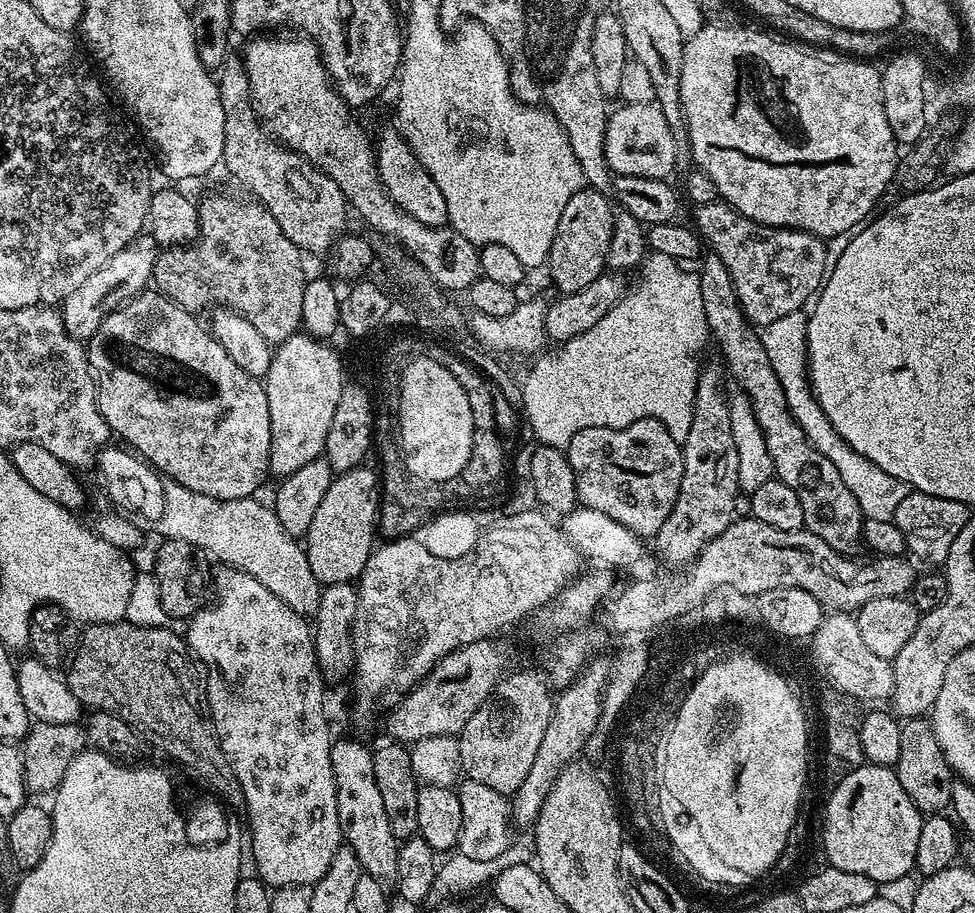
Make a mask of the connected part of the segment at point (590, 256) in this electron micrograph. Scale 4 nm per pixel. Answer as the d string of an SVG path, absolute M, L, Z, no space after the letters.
M585 186L566 202L546 261L548 276L557 293L577 292L604 275L615 225L613 201L595 188Z

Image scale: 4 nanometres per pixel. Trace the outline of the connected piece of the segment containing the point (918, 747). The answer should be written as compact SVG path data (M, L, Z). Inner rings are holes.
M908 718L901 723L900 729L902 739L894 771L898 782L902 782L902 790L910 794L910 802L914 802L921 814L943 813L952 802L954 773L946 762L942 746L934 734L931 719Z

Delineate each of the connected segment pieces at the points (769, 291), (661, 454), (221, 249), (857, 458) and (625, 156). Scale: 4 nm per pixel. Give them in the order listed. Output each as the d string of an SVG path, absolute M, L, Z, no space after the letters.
M723 202L697 204L694 211L695 231L706 238L707 247L709 244L712 247L709 249L722 258L728 268L740 309L749 324L767 326L786 314L801 311L808 292L815 293L823 285L830 256L828 260L825 241L821 237L812 232L801 232L799 228L760 224Z
M651 418L647 420L636 420L632 424L627 424L625 428L587 428L586 430L578 430L578 434L574 434L570 438L570 442L566 445L566 453L569 460L570 468L574 472L574 482L577 484L577 498L583 507L593 508L602 514L606 514L610 518L614 518L614 522L618 522L622 526L626 526L635 536L641 538L655 537L659 528L667 520L667 516L674 508L675 500L679 494L679 484L682 482L683 474L683 454L681 445L674 438L670 438L670 434L666 430L666 426L659 420Z
M208 196L199 201L200 235L187 246L173 246L161 251L156 258L152 280L159 295L167 296L175 304L199 313L199 308L216 304L221 309L236 312L262 334L268 343L278 346L286 338L297 335L302 325L302 294L306 283L304 268L300 265L302 252L282 232L282 228L259 203L243 204L232 196Z
M815 395L804 396L804 404L808 404L808 408L804 408L804 424L808 424L808 428L812 428L812 432L816 432L816 442L813 446L820 444L818 450L824 448L822 454L828 452L826 458L832 456L830 462L836 460L834 466L838 470L838 474L842 474L842 482L846 482L850 494L854 494L861 513L870 520L891 520L898 502L902 502L902 498L908 496L910 491L908 484L886 474L878 466L874 466L874 462L870 462L865 456L852 449L832 429L832 423L824 415L820 408L820 401L816 399Z
M621 103L617 112L608 118L604 135L604 157L609 169L616 176L645 176L655 180L671 177L671 172L678 168L676 143L666 118L655 103Z

